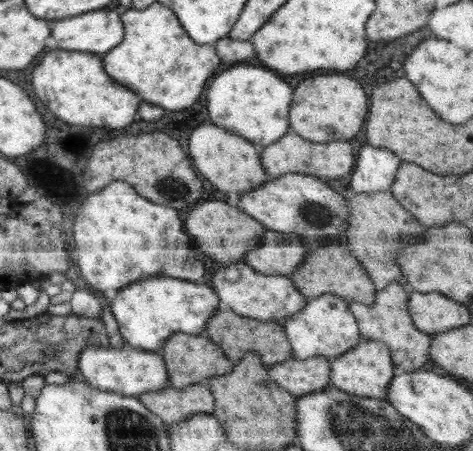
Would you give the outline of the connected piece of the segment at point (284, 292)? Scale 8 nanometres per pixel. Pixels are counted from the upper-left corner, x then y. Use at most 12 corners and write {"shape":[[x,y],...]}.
{"shape":[[225,263],[212,278],[223,307],[284,324],[306,298],[283,275]]}

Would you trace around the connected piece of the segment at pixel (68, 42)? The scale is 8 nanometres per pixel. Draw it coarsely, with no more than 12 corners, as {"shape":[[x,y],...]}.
{"shape":[[92,10],[52,24],[62,50],[105,55],[121,44],[120,10]]}

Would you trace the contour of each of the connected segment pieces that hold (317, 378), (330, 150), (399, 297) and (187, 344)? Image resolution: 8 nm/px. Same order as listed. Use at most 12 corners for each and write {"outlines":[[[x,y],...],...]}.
{"outlines":[[[324,356],[293,357],[267,368],[296,398],[331,385]],[[291,131],[259,150],[267,180],[290,173],[348,178],[348,140],[312,142]],[[390,282],[374,304],[348,302],[362,338],[384,342],[393,363],[431,363],[408,288]],[[174,333],[160,350],[176,389],[230,374],[205,335]]]}

